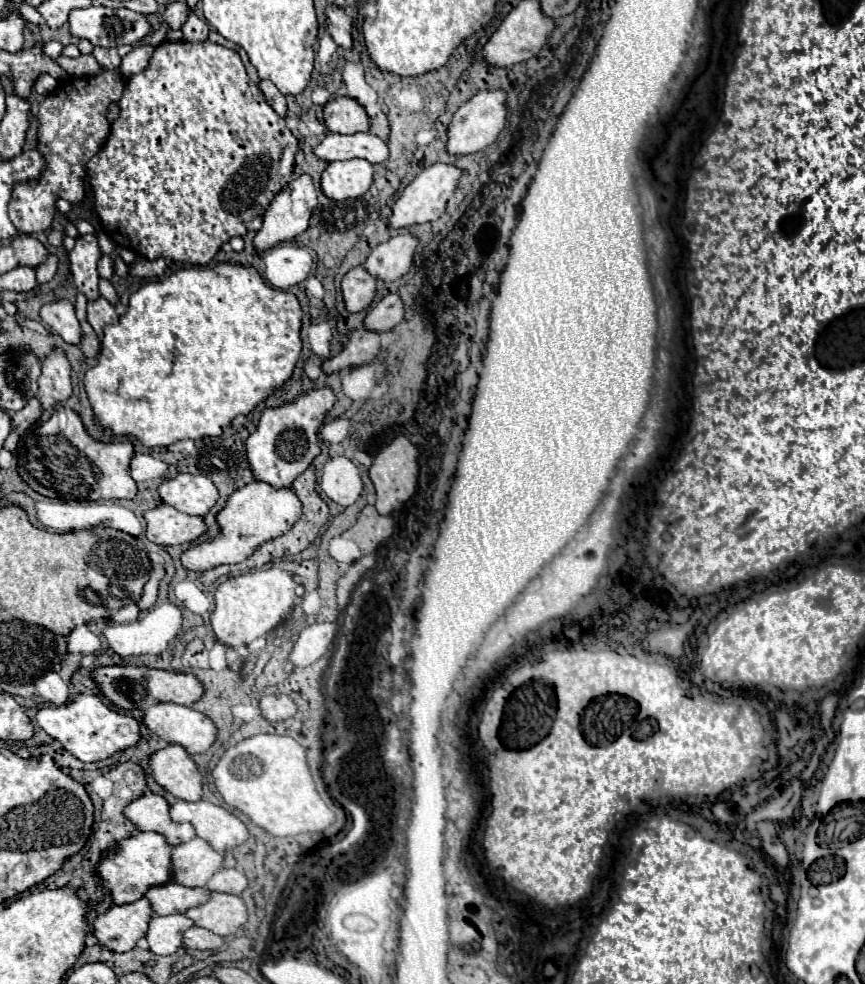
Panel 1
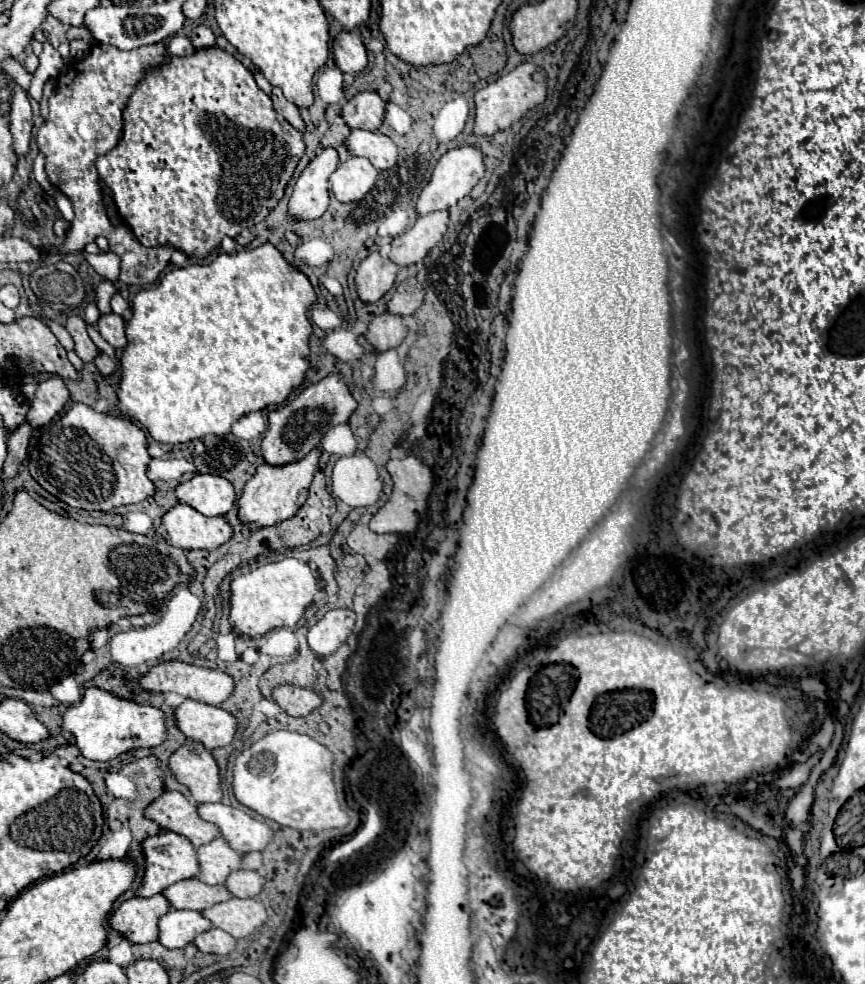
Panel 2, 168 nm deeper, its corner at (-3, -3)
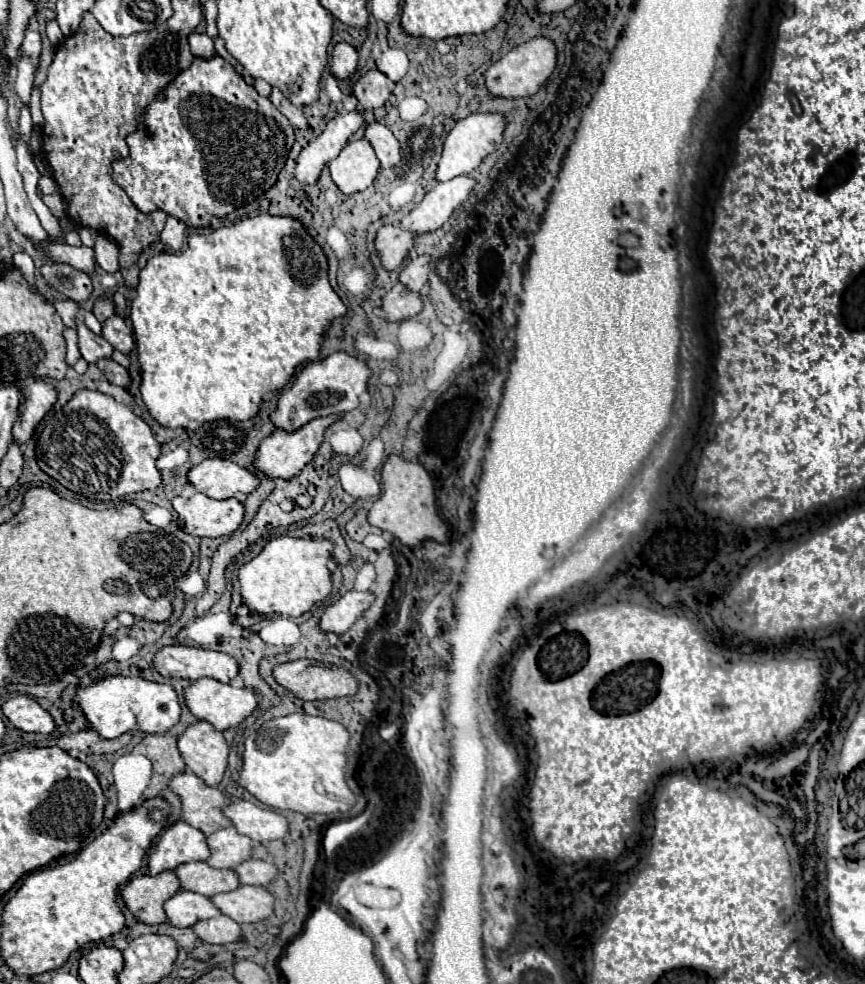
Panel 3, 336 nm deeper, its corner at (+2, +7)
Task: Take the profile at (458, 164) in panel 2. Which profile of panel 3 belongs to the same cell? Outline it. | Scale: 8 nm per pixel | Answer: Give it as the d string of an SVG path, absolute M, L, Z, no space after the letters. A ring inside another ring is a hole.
M471 114L465 120L457 122L455 128L447 134L443 144L443 154L435 172L435 182L449 182L457 176L465 176L475 170L485 156L489 156L503 140L503 118L499 114Z

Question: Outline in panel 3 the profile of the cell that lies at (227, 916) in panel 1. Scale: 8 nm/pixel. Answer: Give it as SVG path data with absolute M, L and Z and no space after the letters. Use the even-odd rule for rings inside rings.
M239 886L233 892L211 896L211 902L237 924L259 922L273 914L273 896L263 886Z

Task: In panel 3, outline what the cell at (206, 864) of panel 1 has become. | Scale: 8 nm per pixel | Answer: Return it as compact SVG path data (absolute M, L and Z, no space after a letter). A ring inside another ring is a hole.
M233 826L209 834L207 844L211 850L207 864L211 868L235 868L241 862L249 860L251 850L253 850L251 838L237 834L237 830L233 830Z

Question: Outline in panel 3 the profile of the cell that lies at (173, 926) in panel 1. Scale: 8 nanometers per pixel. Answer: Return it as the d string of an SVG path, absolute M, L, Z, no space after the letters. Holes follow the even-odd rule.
M179 890L165 902L167 922L175 928L193 926L197 920L209 920L219 916L221 912L211 904L211 900L203 894Z

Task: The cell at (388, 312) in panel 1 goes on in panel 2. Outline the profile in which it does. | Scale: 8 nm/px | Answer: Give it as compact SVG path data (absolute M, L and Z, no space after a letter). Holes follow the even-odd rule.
M408 278L398 284L392 300L388 302L388 312L410 316L414 314L424 300L424 288L416 278Z

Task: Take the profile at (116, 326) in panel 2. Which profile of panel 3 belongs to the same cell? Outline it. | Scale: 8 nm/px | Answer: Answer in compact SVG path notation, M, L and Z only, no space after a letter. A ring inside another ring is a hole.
M111 316L103 322L103 338L119 352L129 354L133 350L133 330L121 316Z

